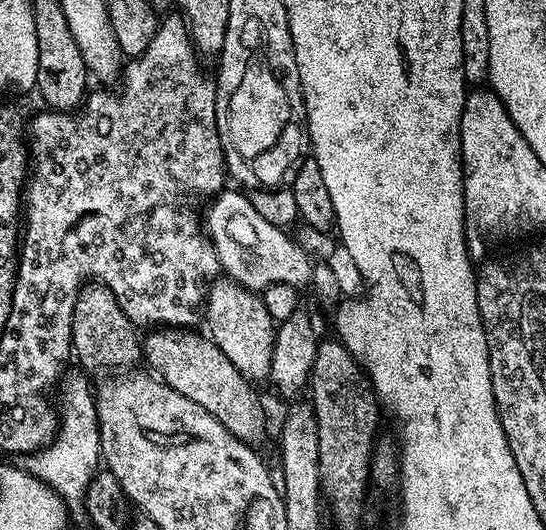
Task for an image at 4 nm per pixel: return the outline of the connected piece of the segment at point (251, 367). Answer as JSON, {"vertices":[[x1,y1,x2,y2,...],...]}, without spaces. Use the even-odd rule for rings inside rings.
{"vertices":[[222,278,210,287,209,302,205,309,205,317,210,318,212,340,229,358,247,380,265,379,270,372,268,348,273,347,276,333,276,322,265,310,263,299,257,293,243,286]]}

